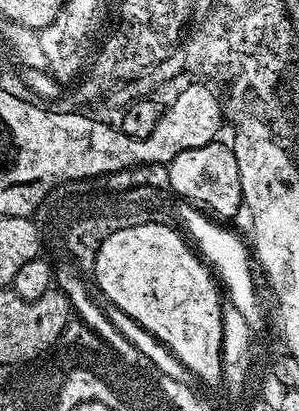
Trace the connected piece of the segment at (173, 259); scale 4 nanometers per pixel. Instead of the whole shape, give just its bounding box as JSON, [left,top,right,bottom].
[92,225,223,386]

